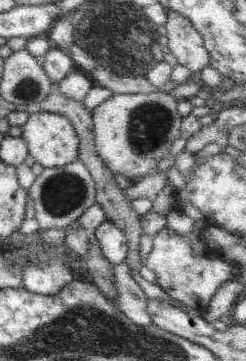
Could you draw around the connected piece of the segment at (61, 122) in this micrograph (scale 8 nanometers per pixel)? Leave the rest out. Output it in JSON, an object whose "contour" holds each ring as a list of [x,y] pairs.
{"contour":[[[30,112],[20,136],[28,146],[29,157],[43,168],[58,168],[78,159],[79,137],[66,116],[54,112]]]}

